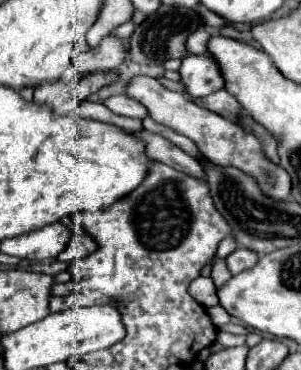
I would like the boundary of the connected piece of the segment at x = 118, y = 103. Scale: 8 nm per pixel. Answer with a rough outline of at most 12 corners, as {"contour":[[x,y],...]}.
{"contour":[[109,97],[103,101],[117,115],[145,119],[147,109],[125,97]]}

